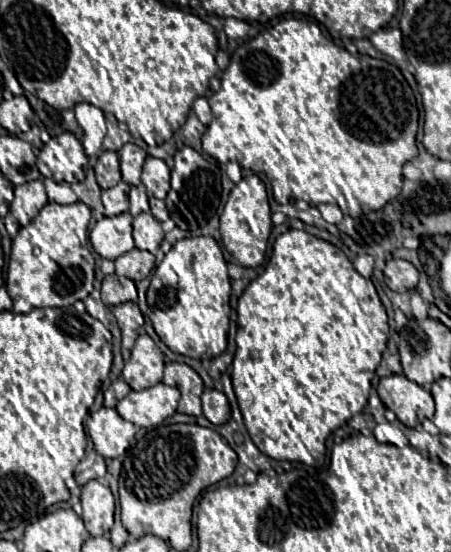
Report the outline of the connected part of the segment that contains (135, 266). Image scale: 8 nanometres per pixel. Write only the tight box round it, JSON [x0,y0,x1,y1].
[115,248,155,282]

